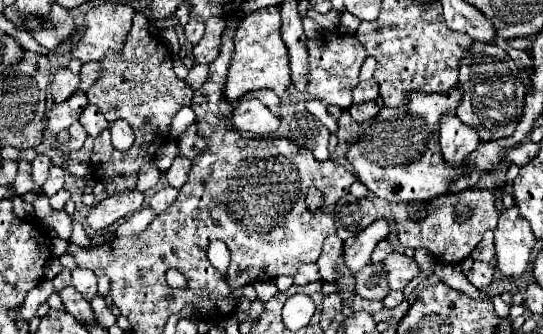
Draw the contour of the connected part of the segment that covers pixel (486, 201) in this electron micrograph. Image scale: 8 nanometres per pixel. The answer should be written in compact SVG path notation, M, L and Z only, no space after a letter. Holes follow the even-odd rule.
M463 190L461 194L447 194L439 196L431 202L421 202L427 204L427 216L421 222L415 222L411 218L413 204L393 204L393 228L399 236L399 244L403 248L427 248L439 262L443 264L459 264L463 262L475 246L481 242L481 236L485 230L495 230L497 228L497 218L499 212L495 208L495 194L489 190ZM459 200L461 200L461 216L457 216L459 210Z

